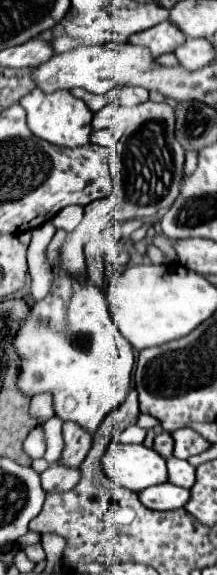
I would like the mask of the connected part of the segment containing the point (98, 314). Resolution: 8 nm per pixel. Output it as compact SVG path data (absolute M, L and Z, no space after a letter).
M56 230L46 250L54 272L52 290L30 310L16 338L16 350L22 360L18 386L28 396L52 392L54 412L62 420L72 420L88 432L94 432L104 416L124 402L130 388L134 354L132 346L112 322L104 292L90 282L76 282L56 274L54 260L58 254L58 240L64 240L64 236L64 230Z

